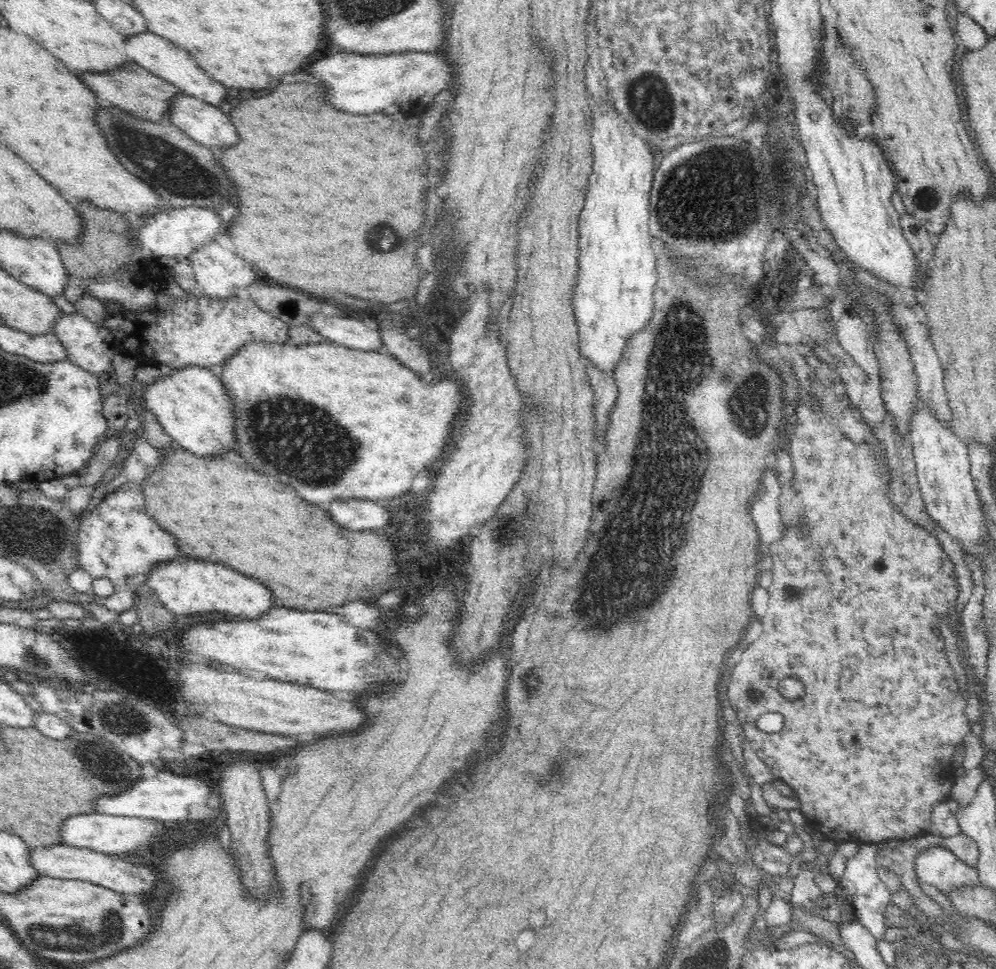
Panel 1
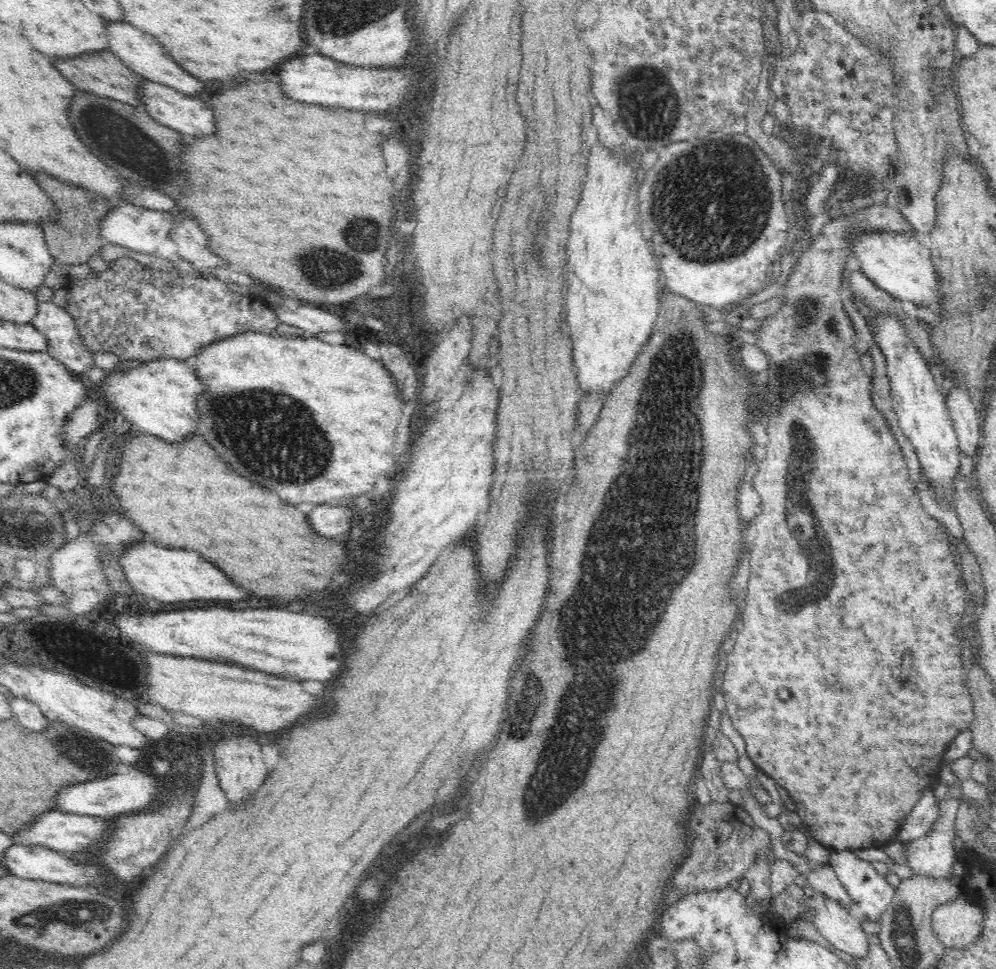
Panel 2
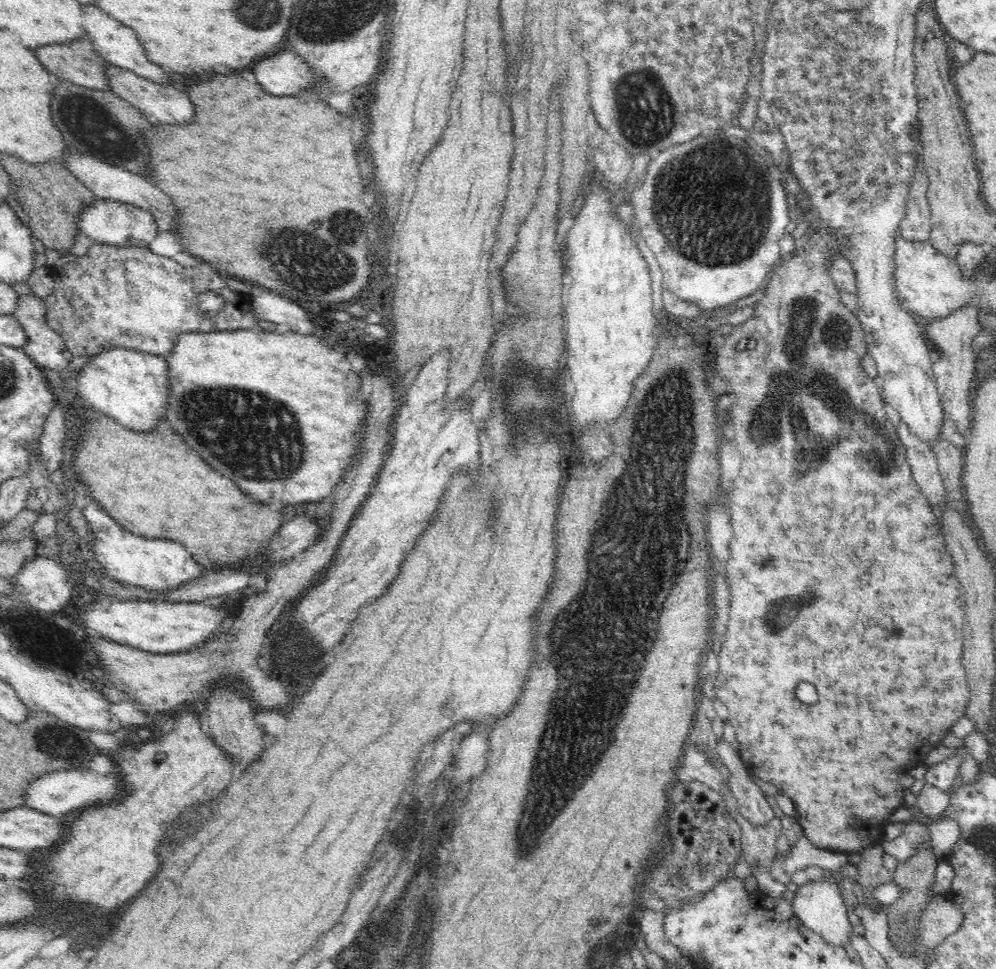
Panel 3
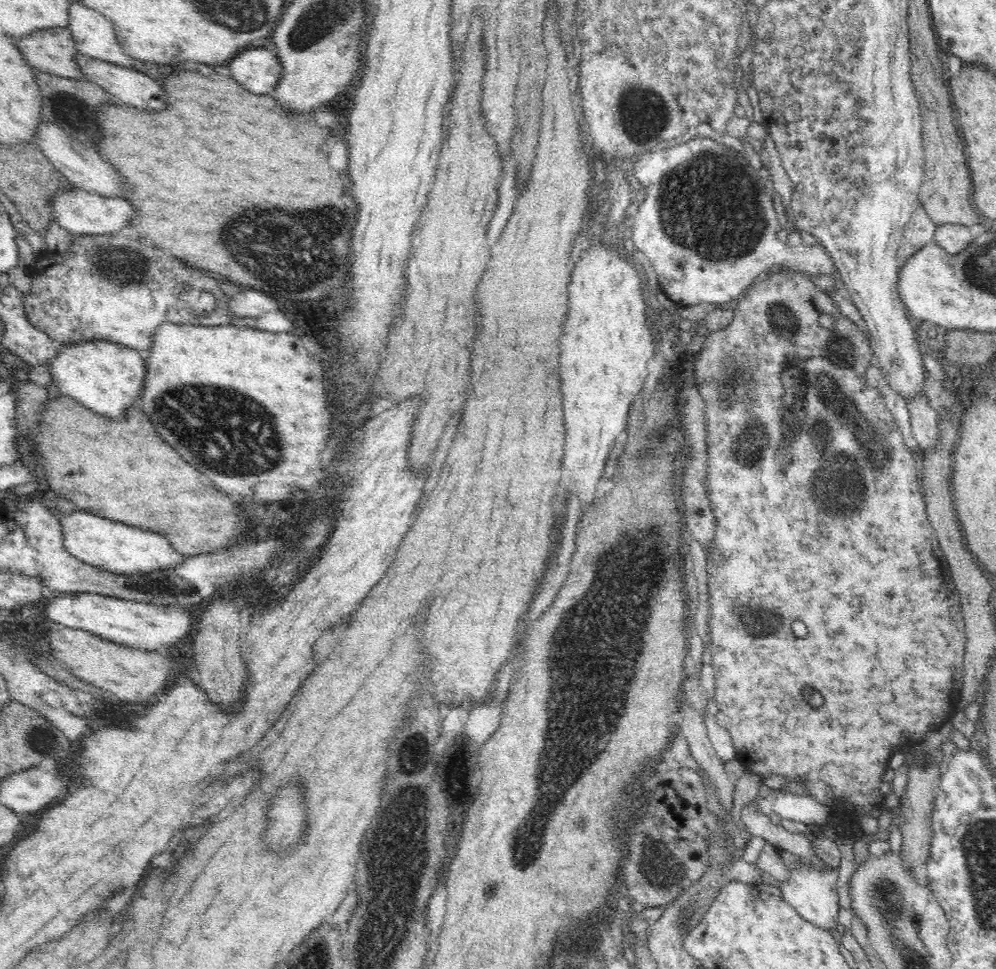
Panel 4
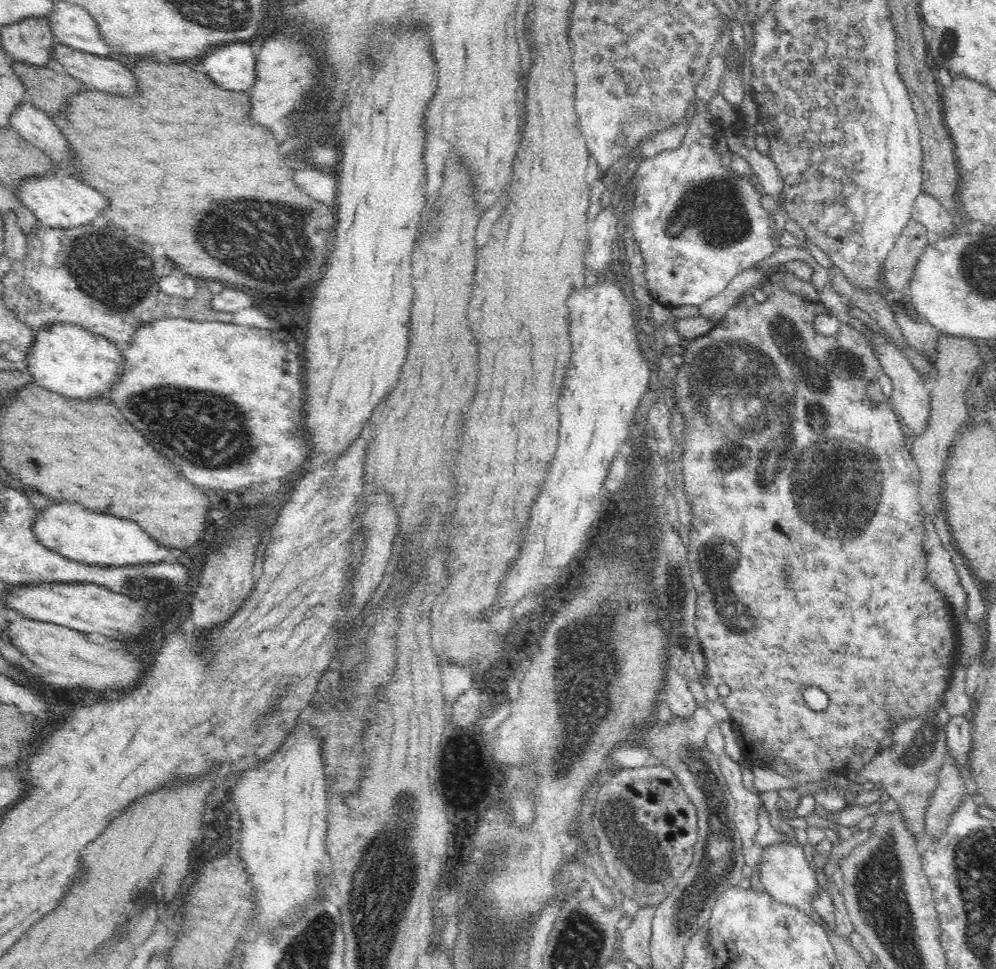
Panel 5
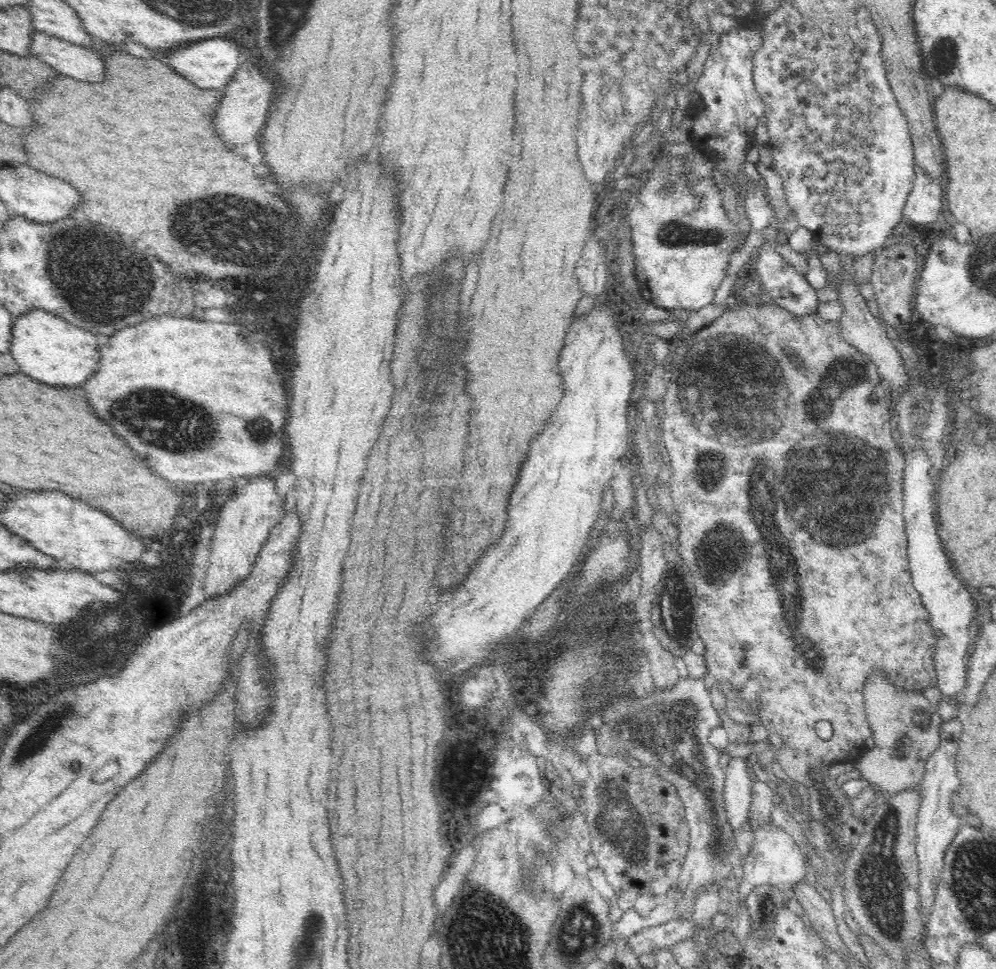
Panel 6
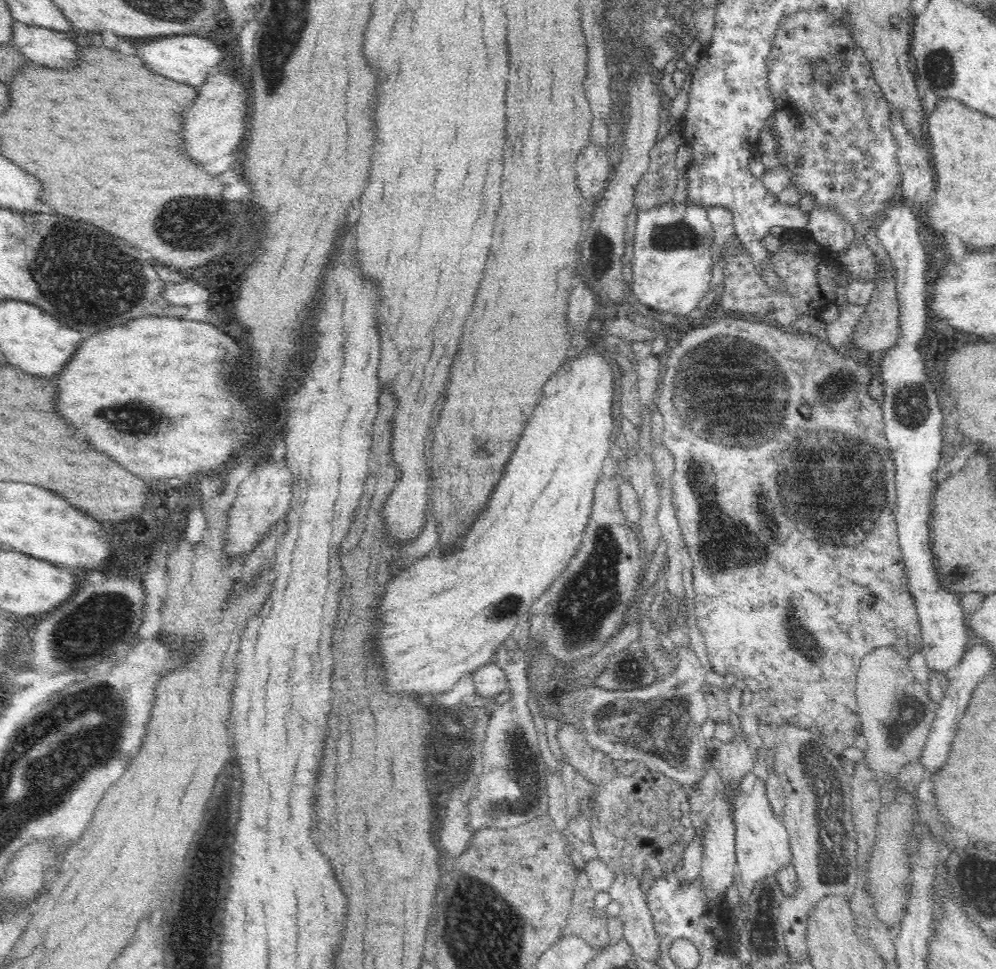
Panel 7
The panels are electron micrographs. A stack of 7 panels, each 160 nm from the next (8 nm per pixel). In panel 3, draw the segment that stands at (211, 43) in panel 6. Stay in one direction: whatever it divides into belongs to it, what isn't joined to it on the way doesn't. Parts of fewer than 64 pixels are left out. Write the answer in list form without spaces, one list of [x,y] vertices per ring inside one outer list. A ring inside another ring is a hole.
[[[292,50],[266,56],[252,66],[258,84],[274,96],[294,96],[320,83],[320,76]]]

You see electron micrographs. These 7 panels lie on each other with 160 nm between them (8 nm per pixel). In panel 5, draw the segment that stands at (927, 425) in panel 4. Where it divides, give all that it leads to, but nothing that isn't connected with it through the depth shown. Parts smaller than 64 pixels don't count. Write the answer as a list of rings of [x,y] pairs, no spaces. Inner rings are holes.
[[[873,331],[871,334],[873,334],[873,350],[875,350],[878,363],[881,365],[881,370],[891,378],[894,385],[889,401],[905,427],[908,436],[910,438],[920,436],[927,427],[931,415],[929,386],[923,381],[912,363],[908,361],[906,355],[888,337]]]

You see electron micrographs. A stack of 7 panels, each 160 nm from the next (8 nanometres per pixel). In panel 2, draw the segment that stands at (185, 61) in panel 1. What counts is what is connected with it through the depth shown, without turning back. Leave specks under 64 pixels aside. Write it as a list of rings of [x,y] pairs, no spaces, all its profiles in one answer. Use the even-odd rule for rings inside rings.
[[[106,21],[109,34],[108,49],[115,54],[128,68],[132,69],[144,79],[162,83],[184,94],[198,94],[204,85],[198,78],[188,74],[175,60],[164,54],[162,46],[154,36],[140,32],[139,28],[122,21]]]

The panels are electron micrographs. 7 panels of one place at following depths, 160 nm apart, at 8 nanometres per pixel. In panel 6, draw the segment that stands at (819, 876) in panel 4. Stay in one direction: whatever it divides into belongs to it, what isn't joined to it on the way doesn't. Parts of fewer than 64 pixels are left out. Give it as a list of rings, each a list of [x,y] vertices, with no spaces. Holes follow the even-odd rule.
[[[748,820],[755,834],[755,843],[752,850],[744,858],[742,867],[738,874],[741,879],[740,886],[737,888],[737,896],[741,902],[745,902],[746,897],[757,886],[770,885],[778,887],[782,894],[790,902],[793,901],[793,890],[806,878],[807,862],[804,861],[805,852],[795,842],[795,838],[788,834],[784,828],[775,825],[772,820],[768,821],[763,827]]]

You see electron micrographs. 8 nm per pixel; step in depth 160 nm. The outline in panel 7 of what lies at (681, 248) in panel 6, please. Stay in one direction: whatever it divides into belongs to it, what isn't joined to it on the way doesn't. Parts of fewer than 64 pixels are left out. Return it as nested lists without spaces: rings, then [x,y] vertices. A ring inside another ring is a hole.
[[[691,200],[673,204],[668,202],[654,206],[637,214],[635,229],[634,257],[630,264],[633,272],[634,298],[640,303],[662,313],[685,316],[697,308],[710,290],[712,278],[712,240],[714,233],[711,222],[708,220],[707,207],[694,204]]]

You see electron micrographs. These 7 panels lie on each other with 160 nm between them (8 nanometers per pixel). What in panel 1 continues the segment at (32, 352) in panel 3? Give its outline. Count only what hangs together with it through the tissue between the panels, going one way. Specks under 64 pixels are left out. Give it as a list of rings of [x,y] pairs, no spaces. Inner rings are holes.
[[[78,312],[60,313],[52,332],[60,339],[70,362],[98,376],[107,377],[113,370],[112,356],[114,356],[115,348],[112,345],[111,337],[103,326],[98,326]]]

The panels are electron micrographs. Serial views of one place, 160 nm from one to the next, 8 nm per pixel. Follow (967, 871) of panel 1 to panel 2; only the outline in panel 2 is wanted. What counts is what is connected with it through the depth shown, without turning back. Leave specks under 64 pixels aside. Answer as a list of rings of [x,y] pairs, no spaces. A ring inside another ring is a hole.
[[[949,799],[941,800],[939,804],[939,817],[932,825],[929,833],[922,838],[903,841],[904,850],[906,850],[906,860],[908,867],[914,871],[916,875],[932,876],[934,878],[944,878],[951,880],[954,863],[957,861],[957,850],[954,848],[953,842],[956,836],[955,822],[956,814],[960,808],[960,800]]]

